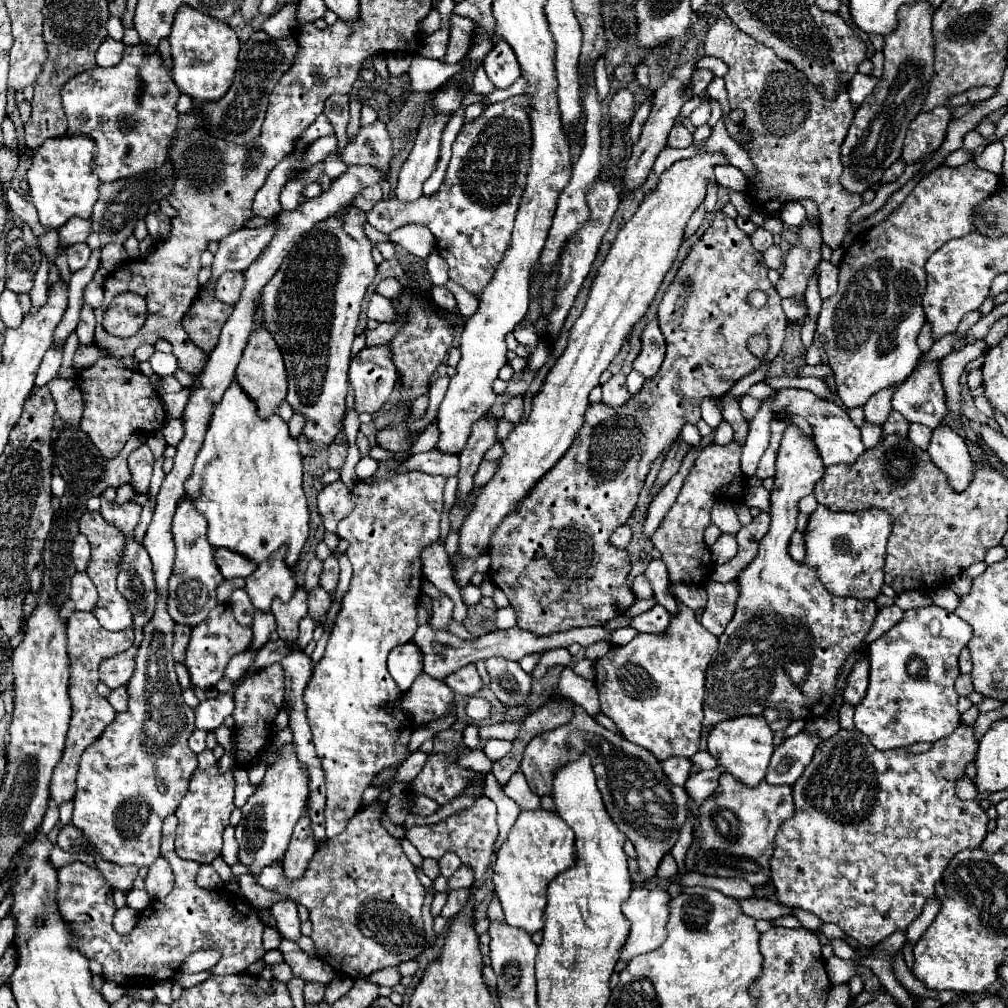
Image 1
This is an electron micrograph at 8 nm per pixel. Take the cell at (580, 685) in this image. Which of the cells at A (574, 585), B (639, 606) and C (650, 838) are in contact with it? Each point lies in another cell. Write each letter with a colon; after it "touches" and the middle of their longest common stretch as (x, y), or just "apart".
A: apart
B: apart
C: touches (585, 710)

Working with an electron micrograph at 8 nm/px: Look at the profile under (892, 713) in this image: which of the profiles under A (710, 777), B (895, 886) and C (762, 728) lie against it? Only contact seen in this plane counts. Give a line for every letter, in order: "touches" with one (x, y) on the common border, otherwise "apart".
A: apart
B: touches (874, 745)
C: apart

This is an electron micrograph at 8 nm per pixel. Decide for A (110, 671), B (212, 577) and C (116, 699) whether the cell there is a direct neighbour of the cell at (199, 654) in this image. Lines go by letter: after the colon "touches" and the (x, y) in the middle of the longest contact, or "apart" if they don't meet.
A: apart
B: touches (207, 617)
C: apart

